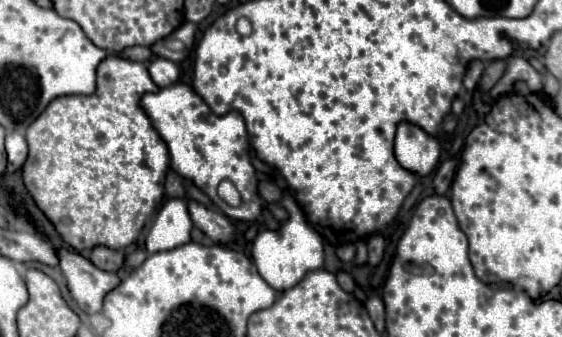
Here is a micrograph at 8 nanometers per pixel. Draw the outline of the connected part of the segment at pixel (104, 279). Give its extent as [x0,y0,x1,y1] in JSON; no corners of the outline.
[57,248,119,314]

